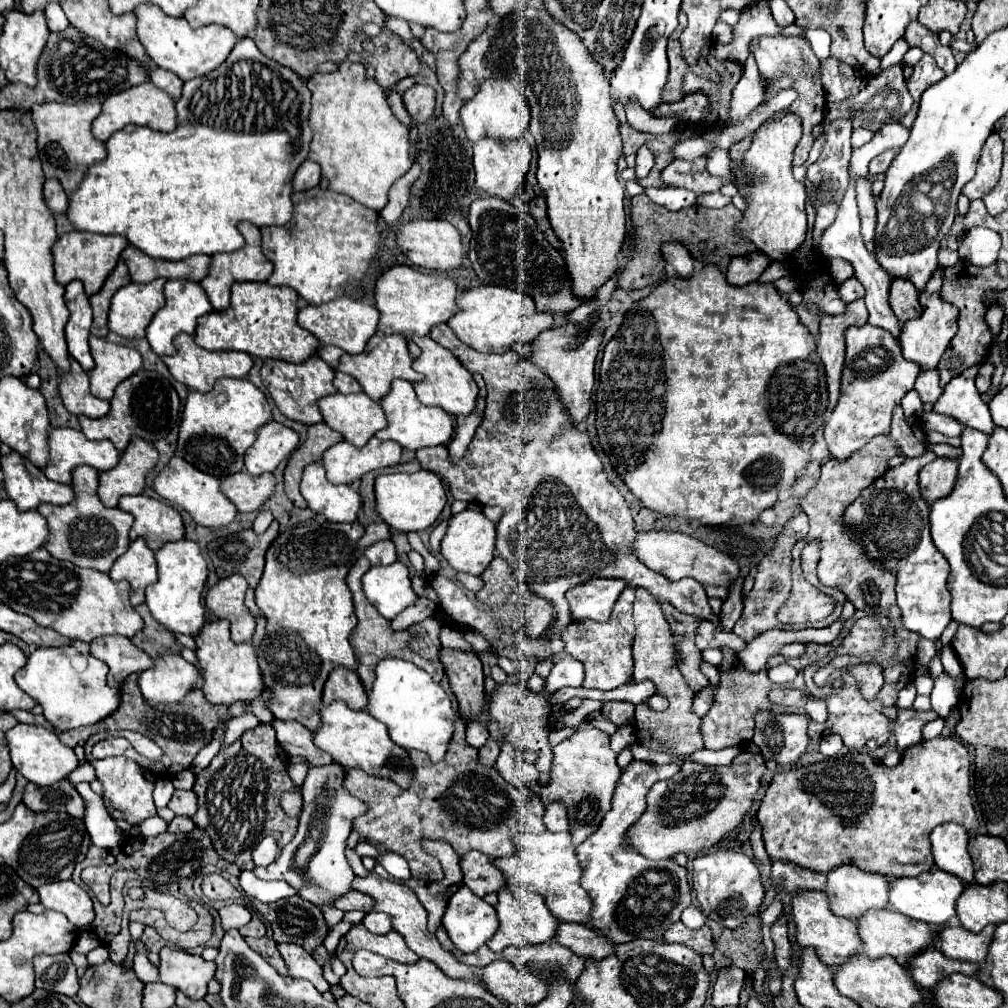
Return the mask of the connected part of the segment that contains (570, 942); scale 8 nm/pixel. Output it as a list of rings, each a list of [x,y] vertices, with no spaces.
[[[558,924],[558,934],[554,940],[570,950],[574,950],[578,956],[594,956],[594,958],[604,958],[614,952],[614,944],[606,942],[602,936],[592,934],[590,928],[582,924]]]

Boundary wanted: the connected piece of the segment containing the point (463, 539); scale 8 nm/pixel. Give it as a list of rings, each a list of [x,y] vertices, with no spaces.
[[[464,510],[450,518],[446,534],[442,538],[442,556],[456,572],[466,572],[472,576],[480,576],[494,558],[494,540],[496,540],[496,526],[476,510]]]

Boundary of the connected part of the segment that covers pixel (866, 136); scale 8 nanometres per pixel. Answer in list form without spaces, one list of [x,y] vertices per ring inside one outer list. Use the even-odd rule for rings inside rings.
[[[858,128],[856,130],[853,130],[852,136],[851,136],[851,142],[853,148],[859,148],[860,146],[863,146],[868,142],[868,140],[871,140],[874,133],[866,130],[864,128]]]

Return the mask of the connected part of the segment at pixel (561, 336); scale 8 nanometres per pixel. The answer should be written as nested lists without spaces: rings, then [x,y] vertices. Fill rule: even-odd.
[[[558,326],[538,334],[538,342],[532,342],[532,354],[526,356],[528,362],[536,364],[554,382],[554,390],[558,390],[558,398],[562,398],[572,426],[578,426],[590,412],[590,394],[594,388],[594,362],[598,354],[598,344],[602,340],[602,332],[594,332],[588,334],[576,350],[566,350],[568,342],[578,334],[580,328],[582,326]]]

